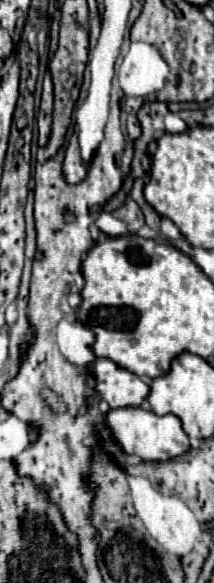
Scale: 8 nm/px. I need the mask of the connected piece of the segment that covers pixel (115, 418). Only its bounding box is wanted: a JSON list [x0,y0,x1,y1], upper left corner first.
[106,407,190,461]

